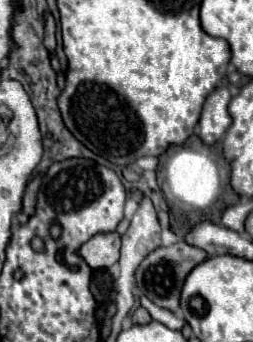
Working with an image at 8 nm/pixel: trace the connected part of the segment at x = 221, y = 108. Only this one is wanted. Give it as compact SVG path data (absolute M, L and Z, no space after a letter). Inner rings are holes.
M218 87L216 91L212 91L212 95L208 95L208 99L202 107L200 121L198 121L200 139L206 145L216 143L230 127L232 119L228 113L228 103L230 103L230 93L226 87Z

